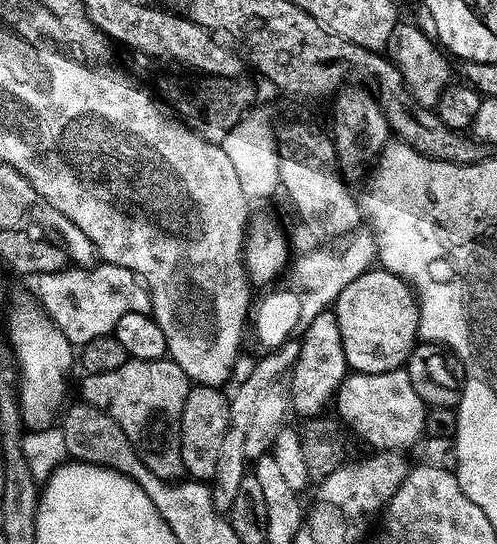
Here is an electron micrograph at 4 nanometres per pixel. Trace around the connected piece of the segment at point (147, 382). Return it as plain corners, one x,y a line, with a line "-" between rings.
167,358
148,362
129,360
113,372
87,374
83,382
82,401
98,406
126,432
139,458
158,478
179,480
184,477
181,458
179,421
185,408
189,379
184,370

